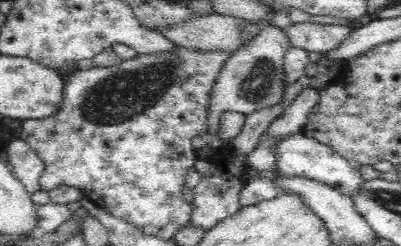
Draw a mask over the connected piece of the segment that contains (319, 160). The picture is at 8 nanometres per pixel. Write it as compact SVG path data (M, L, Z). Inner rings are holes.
M290 132L288 136L276 138L274 146L270 148L274 153L277 168L289 176L305 176L313 178L318 182L325 182L328 186L340 190L342 194L350 195L352 192L358 192L358 184L362 182L360 173L350 166L342 155L338 154L331 146L322 144L315 138L310 138L307 134L301 132Z

